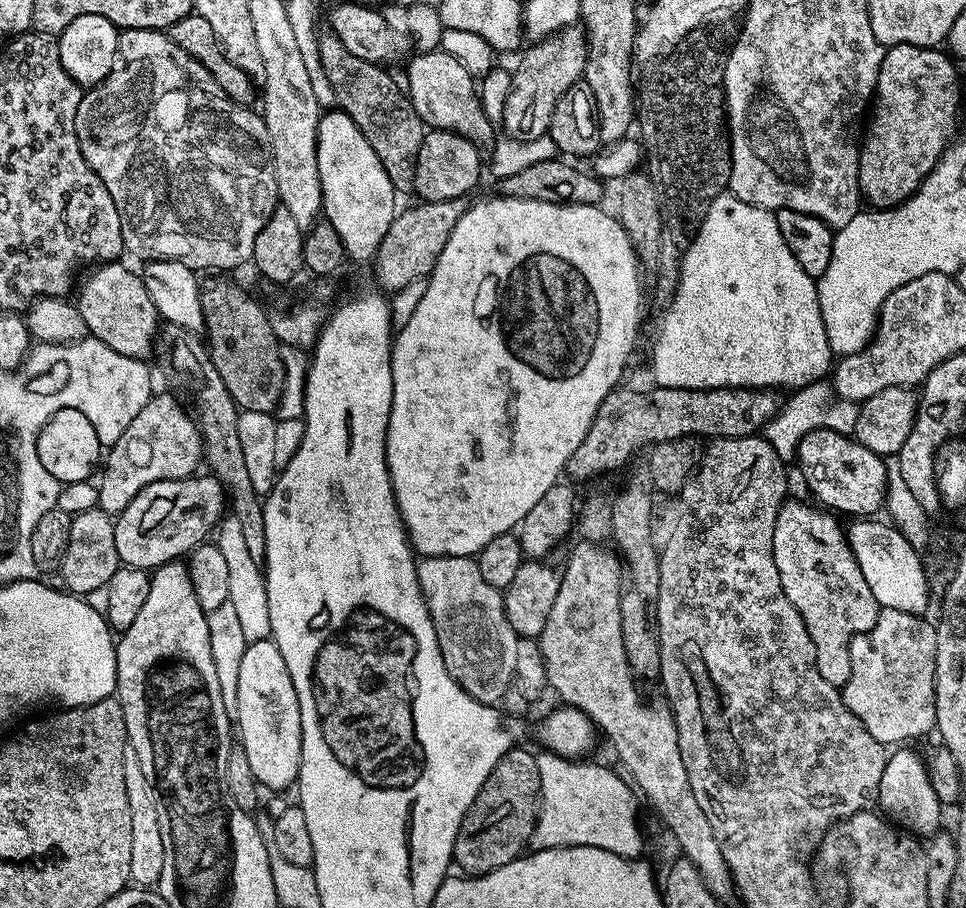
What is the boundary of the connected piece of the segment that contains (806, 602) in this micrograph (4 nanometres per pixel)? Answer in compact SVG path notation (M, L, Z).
M792 499L785 501L775 520L774 562L778 567L782 588L790 602L802 614L807 633L814 642L818 674L822 674L822 678L826 678L830 686L843 689L844 683L850 678L850 644L856 634L869 632L873 628L881 606L862 575L843 523L840 524L837 521L839 519L829 511Z

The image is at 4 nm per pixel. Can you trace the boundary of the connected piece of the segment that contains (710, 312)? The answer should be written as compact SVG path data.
M721 194L712 200L710 210L696 231L690 250L680 260L680 281L668 311L663 313L662 320L668 325L664 332L656 336L656 345L652 348L652 376L661 388L763 388L765 390L795 390L815 380L825 379L834 364L834 353L826 338L826 326L822 322L822 310L816 293L816 280L802 266L798 266L790 246L782 239L782 230L778 230L775 211L759 208L742 202L731 194Z

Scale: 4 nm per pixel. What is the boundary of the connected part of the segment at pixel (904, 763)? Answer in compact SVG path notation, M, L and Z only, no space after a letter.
M900 746L889 755L886 770L882 770L882 782L878 797L879 807L883 815L891 823L917 838L931 838L941 831L941 805L936 799L936 791L932 780L928 777L928 766L923 755L911 752L911 747Z

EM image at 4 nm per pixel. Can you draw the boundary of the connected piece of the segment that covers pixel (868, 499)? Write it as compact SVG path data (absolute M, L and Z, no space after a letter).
M818 428L813 432L807 433L801 440L801 444L797 446L796 454L794 457L795 463L800 463L800 472L804 475L804 480L808 483L808 488L821 500L819 503L823 505L825 509L831 510L833 513L841 514L840 512L845 512L848 518L872 518L877 515L879 508L880 511L885 507L888 498L888 464L886 463L885 457L879 452L870 450L866 446L862 446L858 441L855 440L851 435L846 435L843 431L837 430L835 428Z

